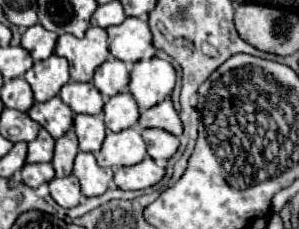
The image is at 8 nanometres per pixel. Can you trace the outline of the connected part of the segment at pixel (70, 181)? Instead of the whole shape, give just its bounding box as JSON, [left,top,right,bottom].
[49,175,81,207]

